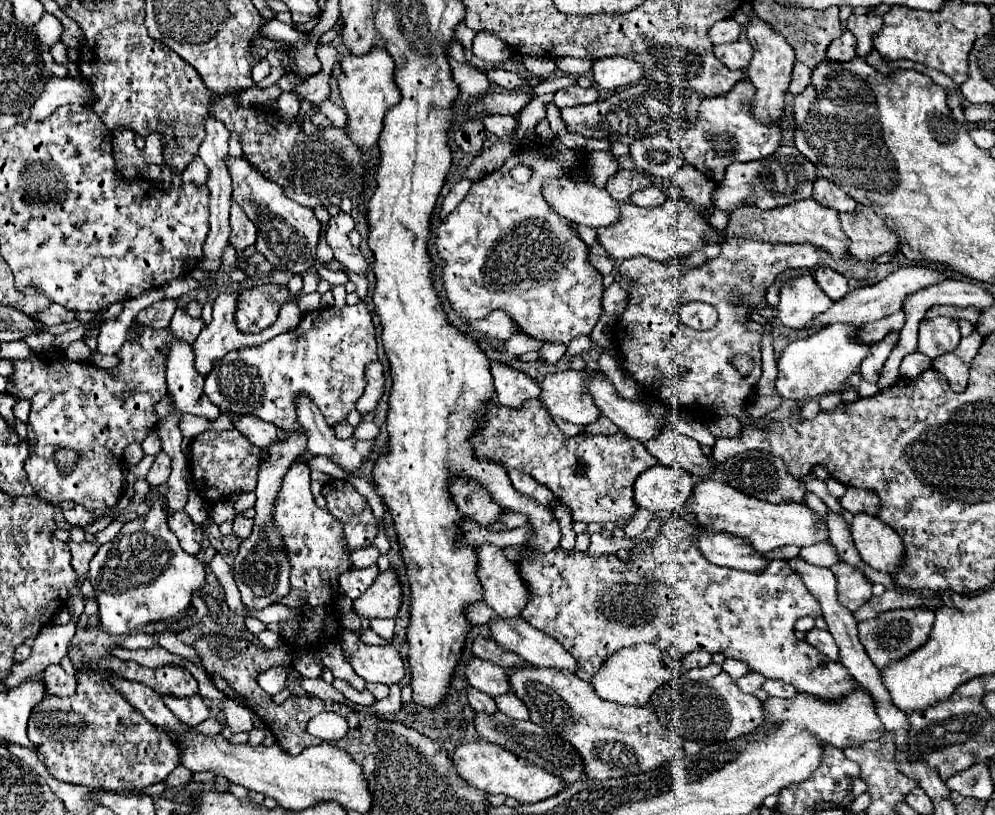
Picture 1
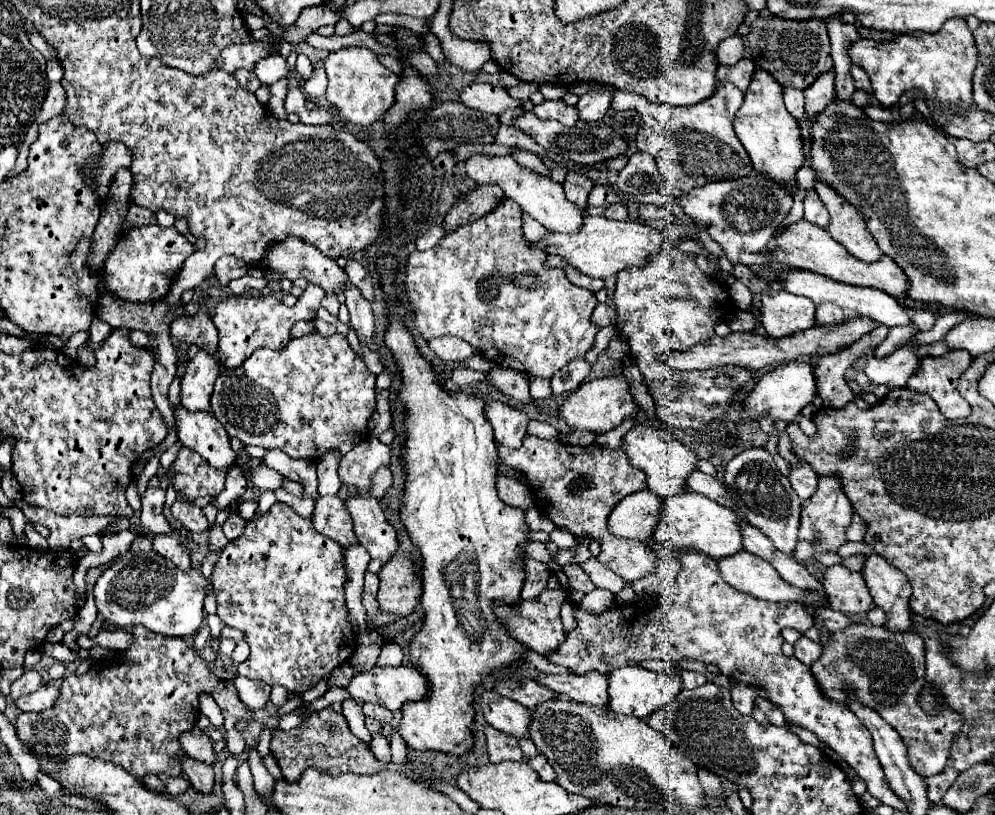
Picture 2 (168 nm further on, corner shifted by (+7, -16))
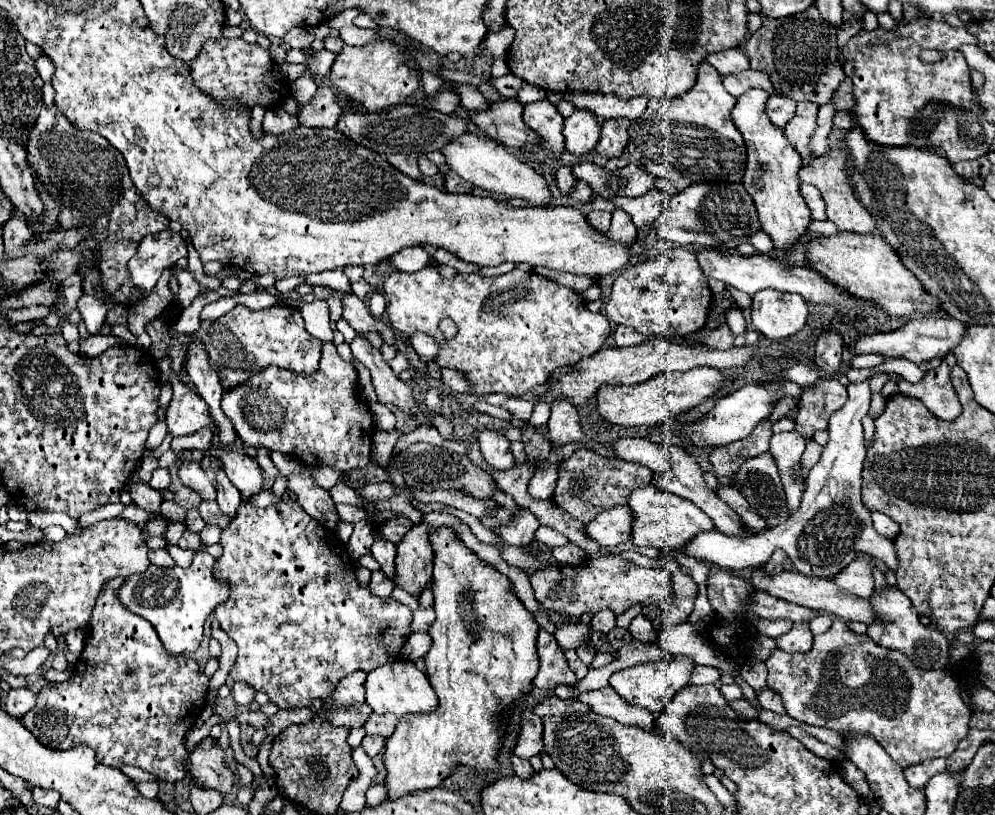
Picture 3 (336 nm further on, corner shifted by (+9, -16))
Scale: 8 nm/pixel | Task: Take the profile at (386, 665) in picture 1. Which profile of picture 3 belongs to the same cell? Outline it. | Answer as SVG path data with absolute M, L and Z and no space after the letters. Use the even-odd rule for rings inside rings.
M400 660L396 664L384 664L382 668L376 668L374 672L368 672L368 678L364 682L364 694L366 694L366 704L376 712L376 714L394 714L394 716L404 716L412 712L432 712L438 706L438 698L434 688L428 682L428 676L420 672L414 662Z

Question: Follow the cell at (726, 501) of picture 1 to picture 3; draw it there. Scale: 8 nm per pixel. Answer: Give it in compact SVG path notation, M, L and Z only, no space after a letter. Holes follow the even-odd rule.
M656 484L636 488L630 494L628 506L634 512L632 542L636 546L646 546L646 548L654 546L658 550L664 550L664 548L674 550L674 548L682 548L682 544L690 544L690 540L694 540L698 532L716 530L714 522L698 506L694 506L690 500L684 500L672 492L664 492Z

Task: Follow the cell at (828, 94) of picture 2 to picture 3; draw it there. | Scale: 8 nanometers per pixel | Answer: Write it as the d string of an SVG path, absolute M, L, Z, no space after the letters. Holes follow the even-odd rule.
M802 102L802 104L798 104L796 116L784 128L786 138L800 152L804 164L810 164L814 160L814 156L810 156L810 136L814 136L816 114L818 114L818 106L816 104Z

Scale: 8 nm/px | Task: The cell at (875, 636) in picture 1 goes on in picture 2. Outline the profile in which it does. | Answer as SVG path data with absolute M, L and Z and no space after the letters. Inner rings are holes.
M852 624L844 630L828 632L828 644L824 644L822 656L810 666L810 672L826 698L840 704L848 704L850 698L856 698L878 712L904 740L910 766L916 768L920 776L934 776L946 766L952 740L960 734L964 718L946 706L942 706L940 712L926 712L920 706L918 698L928 686L920 634L894 634L866 624Z

